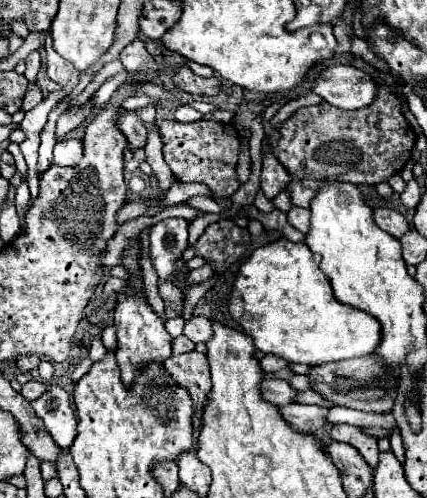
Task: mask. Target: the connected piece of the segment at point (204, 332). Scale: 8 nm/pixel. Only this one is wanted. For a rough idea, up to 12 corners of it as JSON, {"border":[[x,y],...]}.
{"border":[[205,316],[185,320],[185,336],[189,340],[207,342],[213,334]]}

